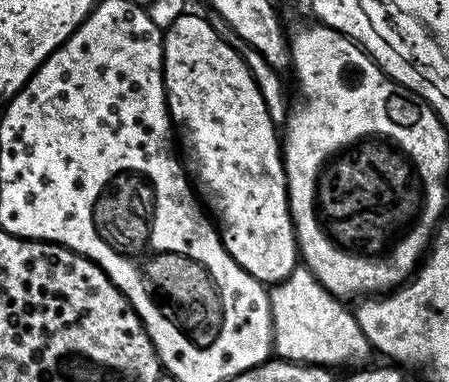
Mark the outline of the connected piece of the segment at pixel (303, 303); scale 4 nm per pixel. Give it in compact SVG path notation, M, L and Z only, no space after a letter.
M298 264L289 278L278 285L273 285L268 292L268 303L271 312L272 346L277 357L298 363L325 364L339 366L351 355L362 360L372 349L366 335L360 330L357 317L343 308L326 288L325 285L311 271L309 265Z

